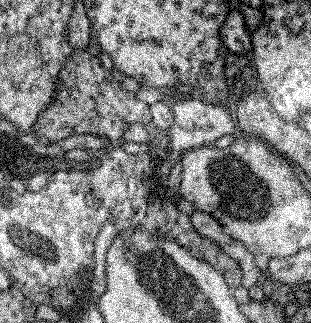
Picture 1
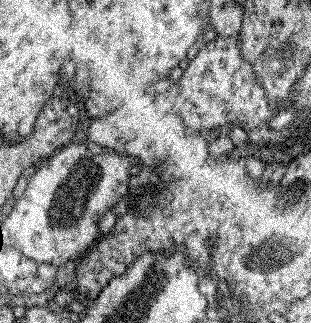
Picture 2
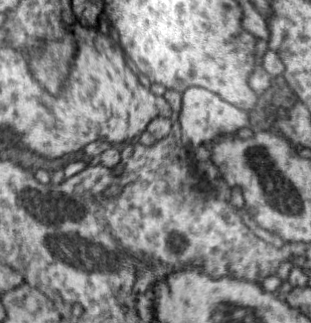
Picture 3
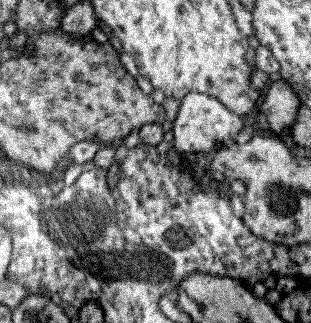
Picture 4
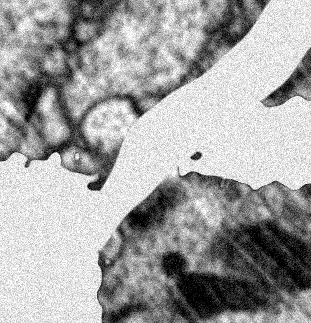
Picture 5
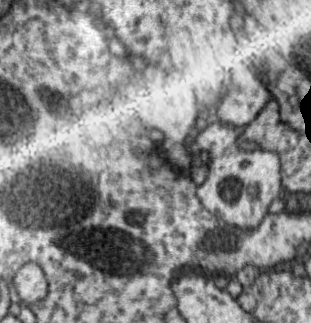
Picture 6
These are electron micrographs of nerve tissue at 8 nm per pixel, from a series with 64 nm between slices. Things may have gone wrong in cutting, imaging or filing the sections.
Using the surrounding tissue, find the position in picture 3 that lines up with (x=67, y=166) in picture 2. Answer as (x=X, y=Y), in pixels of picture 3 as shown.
(x=276, y=153)

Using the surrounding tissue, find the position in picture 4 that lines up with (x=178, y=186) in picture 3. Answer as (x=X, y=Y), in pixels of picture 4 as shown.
(x=170, y=192)

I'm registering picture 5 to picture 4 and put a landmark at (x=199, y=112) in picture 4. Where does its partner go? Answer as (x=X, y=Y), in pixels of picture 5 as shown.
(x=110, y=114)

